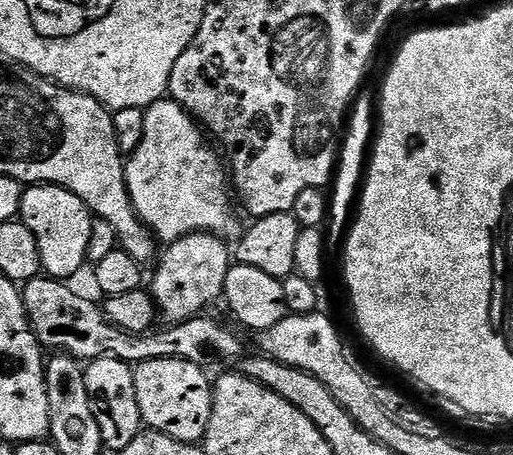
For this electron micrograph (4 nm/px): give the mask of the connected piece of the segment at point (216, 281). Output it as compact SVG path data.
M190 233L180 241L172 241L158 254L155 274L149 277L149 292L155 299L157 313L167 325L176 325L200 316L206 305L223 297L225 279L233 264L228 242L213 233Z

